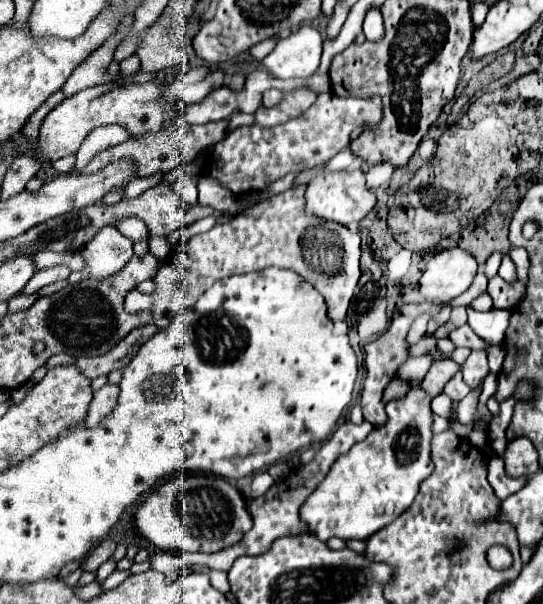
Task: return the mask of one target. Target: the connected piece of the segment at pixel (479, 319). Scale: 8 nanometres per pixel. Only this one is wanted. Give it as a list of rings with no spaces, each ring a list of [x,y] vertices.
[[[467,308],[467,314],[469,314],[469,326],[481,340],[485,340],[491,346],[499,346],[503,342],[512,314],[510,310],[491,308],[487,312],[475,312]]]

